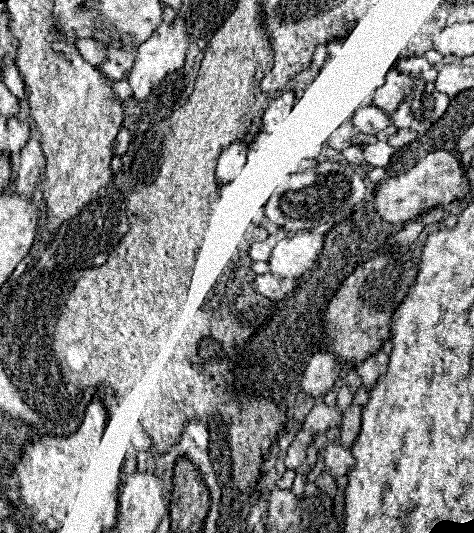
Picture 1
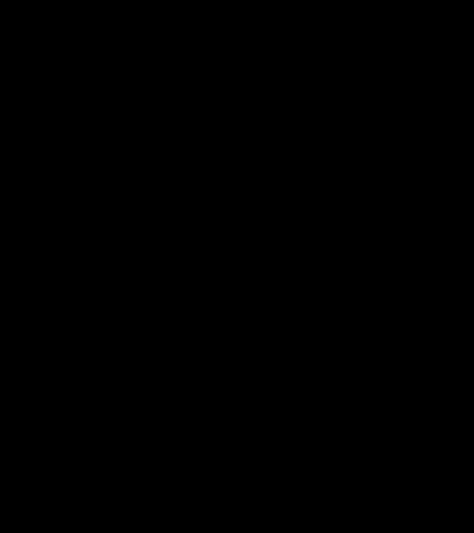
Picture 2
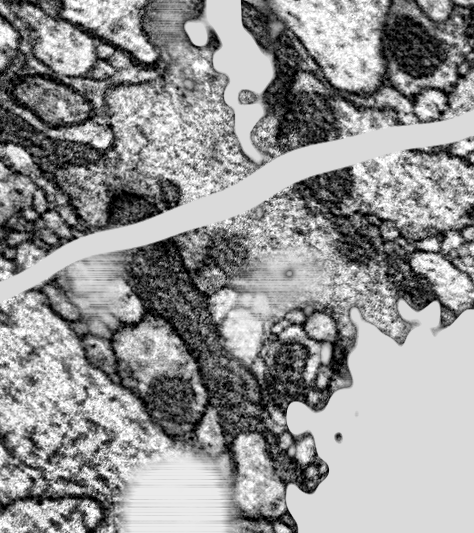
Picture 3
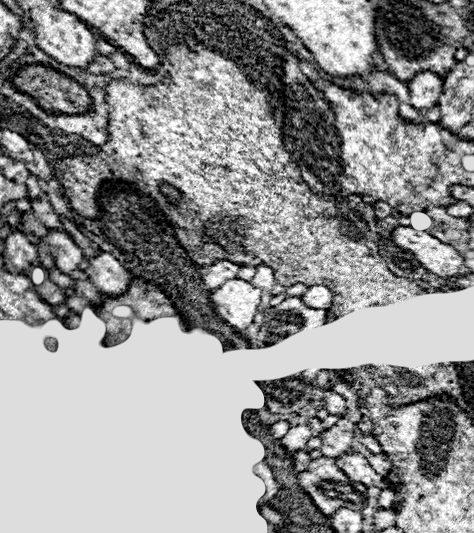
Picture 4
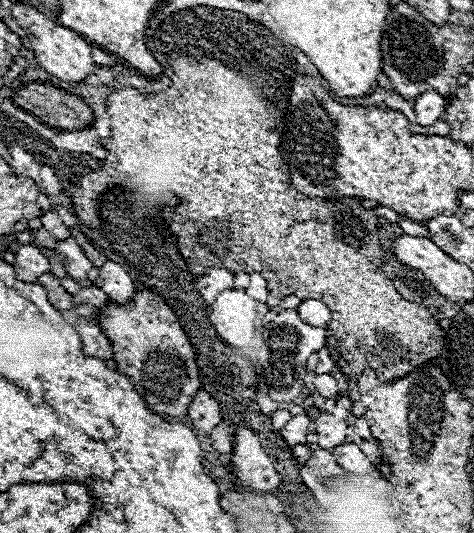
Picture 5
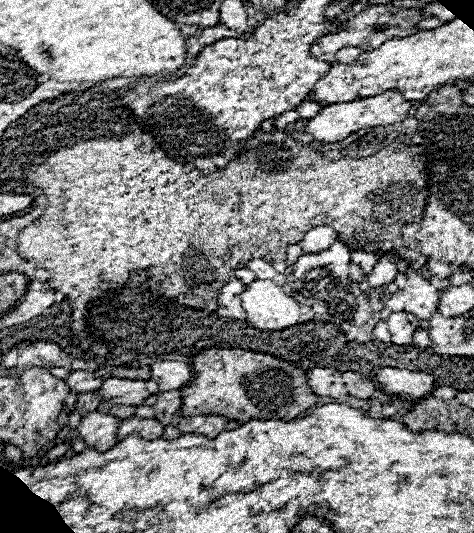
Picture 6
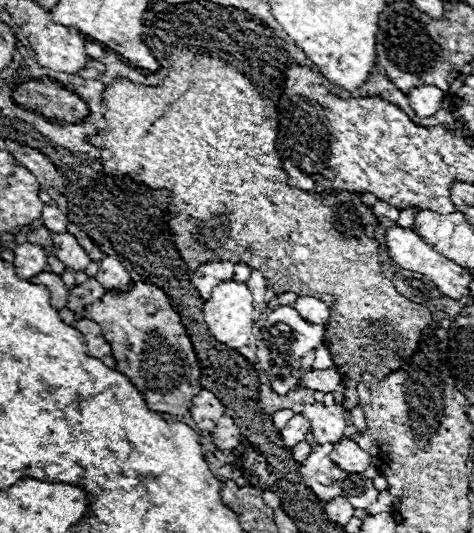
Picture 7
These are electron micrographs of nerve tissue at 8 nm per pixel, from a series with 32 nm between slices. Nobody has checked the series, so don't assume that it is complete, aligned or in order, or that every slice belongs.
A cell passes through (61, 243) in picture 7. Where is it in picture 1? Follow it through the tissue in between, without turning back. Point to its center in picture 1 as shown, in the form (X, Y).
(323, 416)

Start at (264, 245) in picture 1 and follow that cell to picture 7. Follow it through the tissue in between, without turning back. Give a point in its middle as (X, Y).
(256, 284)

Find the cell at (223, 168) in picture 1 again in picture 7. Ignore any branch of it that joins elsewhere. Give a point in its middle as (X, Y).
(314, 311)

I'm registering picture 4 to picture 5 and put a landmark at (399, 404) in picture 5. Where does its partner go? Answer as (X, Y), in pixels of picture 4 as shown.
(409, 422)

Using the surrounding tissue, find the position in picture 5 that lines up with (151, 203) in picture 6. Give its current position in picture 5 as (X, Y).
(232, 162)

